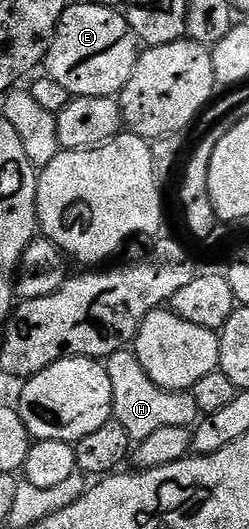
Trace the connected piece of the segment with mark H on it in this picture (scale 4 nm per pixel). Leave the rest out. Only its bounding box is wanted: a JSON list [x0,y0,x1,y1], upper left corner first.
[103,348,199,443]

